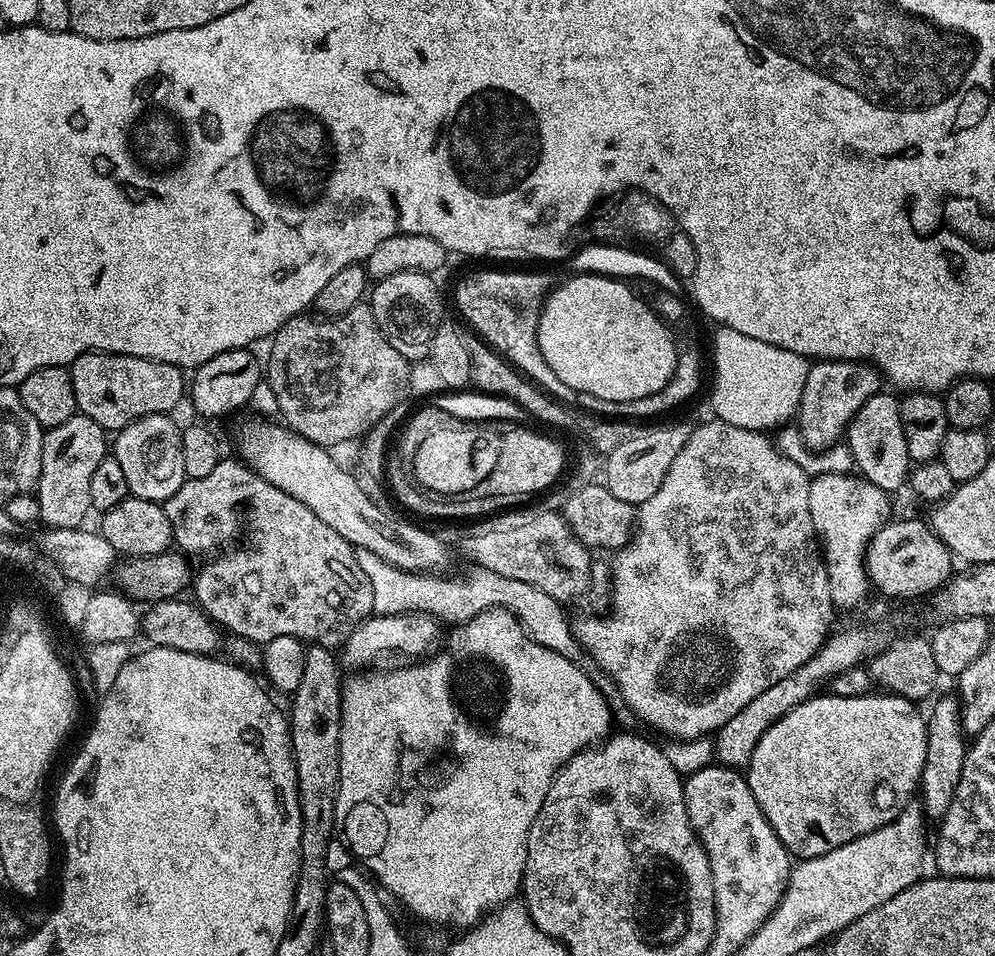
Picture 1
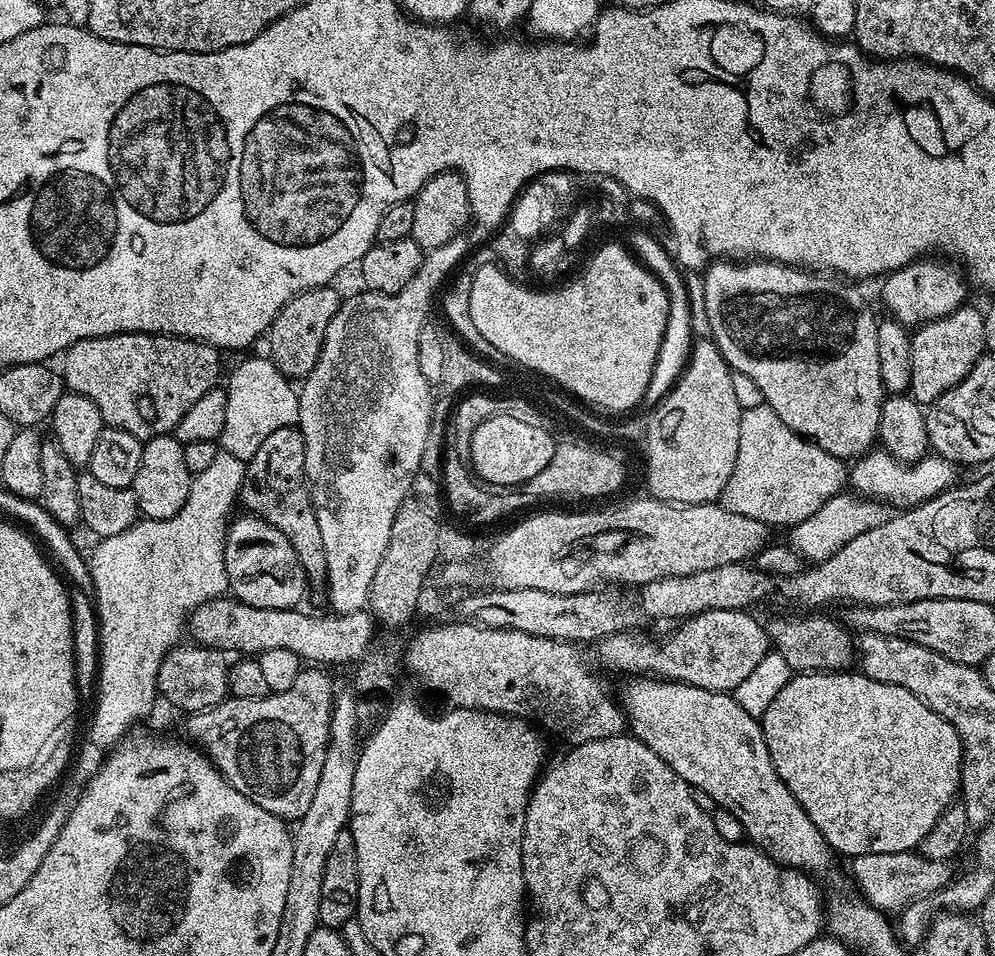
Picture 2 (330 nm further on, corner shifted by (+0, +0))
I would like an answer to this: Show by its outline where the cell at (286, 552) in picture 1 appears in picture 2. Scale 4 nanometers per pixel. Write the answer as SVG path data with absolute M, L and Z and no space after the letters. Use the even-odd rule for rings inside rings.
M299 427L279 428L266 439L257 443L251 460L244 470L244 486L240 489L239 499L251 515L261 516L270 526L282 530L286 538L295 544L296 553L304 567L307 583L316 588L325 587L326 550L322 547L322 533L318 530L316 507L312 504L312 494L308 491L308 482L304 474L306 446L304 435Z

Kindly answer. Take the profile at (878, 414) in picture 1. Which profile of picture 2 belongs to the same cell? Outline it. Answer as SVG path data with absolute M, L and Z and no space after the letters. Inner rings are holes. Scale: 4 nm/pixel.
M759 258L747 262L713 262L703 269L702 279L708 332L712 343L718 346L724 355L724 361L733 372L746 374L746 378L751 378L757 384L758 390L762 390L764 395L764 403L774 410L774 414L778 414L778 418L782 418L782 422L786 422L786 426L790 426L790 430L845 462L863 456L877 443L880 406L886 395L882 386L882 374L878 374L878 320L877 317L872 317L872 312L868 309L863 294L855 288L855 283L824 270L809 270L794 264L778 264L774 260Z

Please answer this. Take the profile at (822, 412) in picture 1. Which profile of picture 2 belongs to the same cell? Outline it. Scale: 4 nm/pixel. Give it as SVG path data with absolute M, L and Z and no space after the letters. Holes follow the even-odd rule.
M921 258L883 277L880 296L888 307L887 315L899 324L919 326L931 320L946 318L965 303L970 284L955 263L944 258Z

